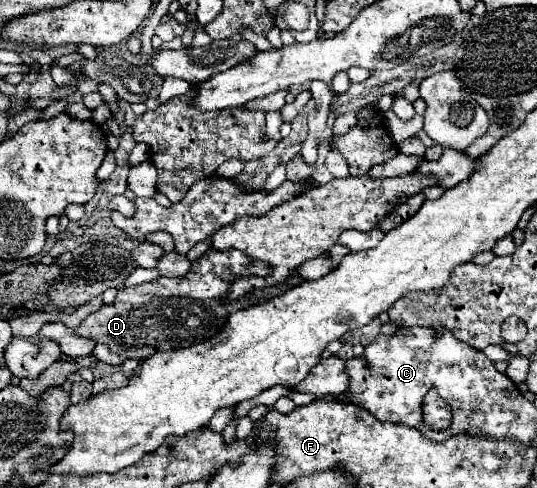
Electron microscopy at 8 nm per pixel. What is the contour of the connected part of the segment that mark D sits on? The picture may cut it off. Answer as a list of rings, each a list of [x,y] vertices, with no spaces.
[[[206,251],[200,259],[192,263],[192,269],[182,279],[158,277],[152,283],[142,283],[136,287],[124,287],[116,293],[116,301],[112,305],[102,305],[100,311],[88,315],[76,331],[76,335],[88,337],[96,341],[96,359],[110,365],[122,365],[126,359],[146,361],[158,351],[172,351],[178,347],[190,347],[204,339],[212,339],[224,329],[228,323],[228,315],[250,307],[252,303],[262,303],[264,299],[272,299],[286,289],[298,285],[300,275],[296,271],[280,283],[280,287],[256,289],[248,295],[242,295],[238,301],[228,301],[230,285],[238,277],[266,277],[272,269],[264,261],[254,261],[242,251]]]

